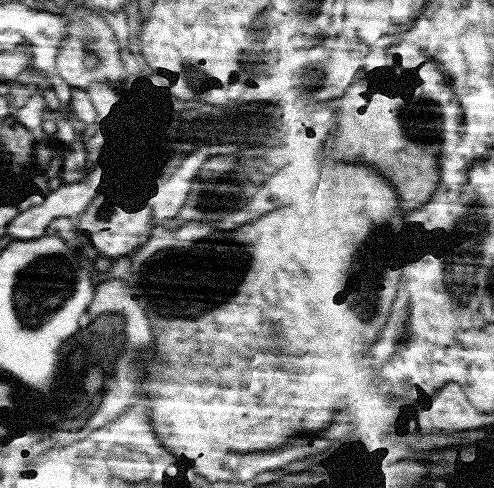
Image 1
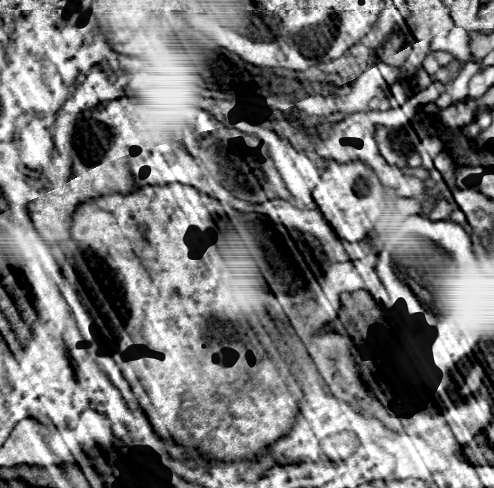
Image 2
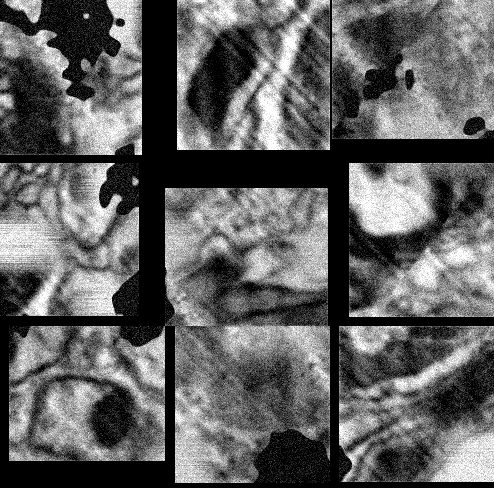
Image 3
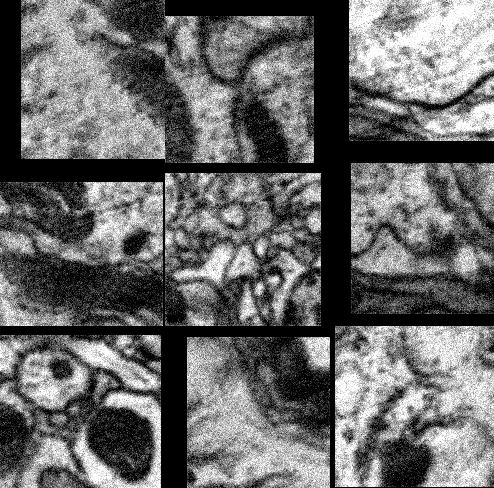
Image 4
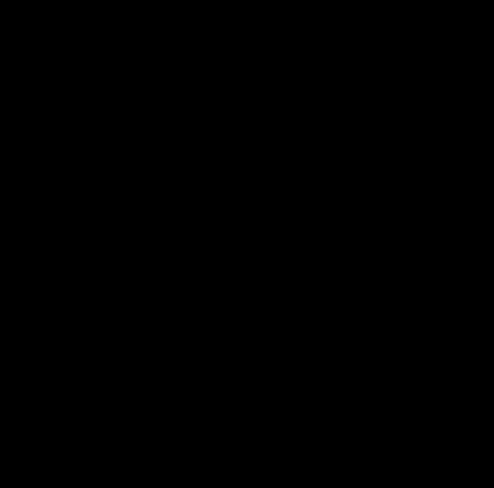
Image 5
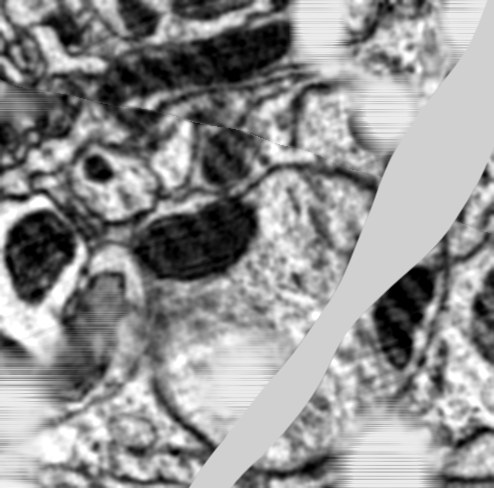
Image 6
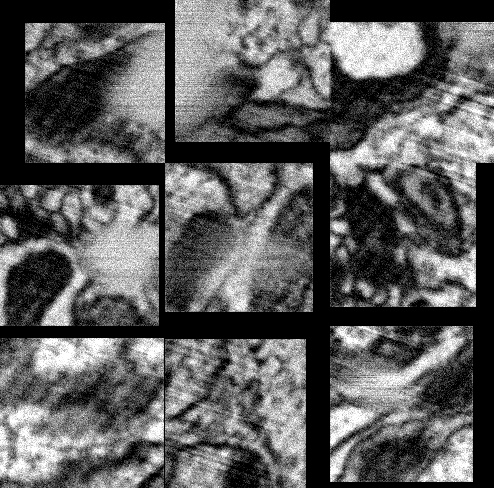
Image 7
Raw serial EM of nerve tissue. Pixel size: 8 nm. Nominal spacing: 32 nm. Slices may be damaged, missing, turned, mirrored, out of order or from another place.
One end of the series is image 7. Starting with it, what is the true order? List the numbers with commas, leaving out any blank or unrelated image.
7, 3, 2, 6, 1, 4

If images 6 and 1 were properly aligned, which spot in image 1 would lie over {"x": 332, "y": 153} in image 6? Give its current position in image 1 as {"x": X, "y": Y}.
{"x": 383, "y": 150}

